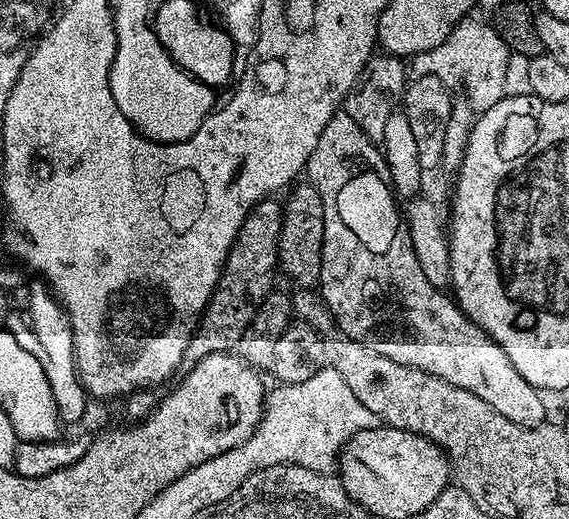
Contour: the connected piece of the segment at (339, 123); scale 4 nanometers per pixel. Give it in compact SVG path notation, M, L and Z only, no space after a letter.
M346 110L336 111L329 125L325 125L325 133L321 133L321 141L317 141L317 149L313 149L306 167L313 175L357 175L357 171L369 171L353 179L361 181L361 199L377 197L377 209L367 211L371 219L377 217L387 223L385 249L379 247L377 239L371 243L371 235L365 239L365 247L369 247L369 251L373 249L373 257L381 259L387 251L385 271L351 271L351 265L357 269L357 265L373 267L373 263L347 261L345 267L341 265L341 259L335 261L335 257L329 257L329 263L324 267L324 285L317 291L331 310L337 327L349 338L363 343L381 357L395 361L397 365L407 365L433 377L441 377L441 381L481 397L481 401L493 405L501 417L509 417L513 425L540 427L548 422L547 407L543 404L544 392L529 385L529 381L513 369L513 361L505 357L505 351L460 311L452 296L433 286L425 273L421 273L400 200L391 181L379 179L391 177L387 160L383 158L382 150L364 133L361 125L347 115Z

